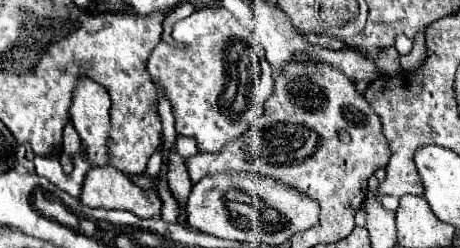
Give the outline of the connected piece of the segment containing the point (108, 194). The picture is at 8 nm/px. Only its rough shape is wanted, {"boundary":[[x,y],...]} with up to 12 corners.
{"boundary":[[114,166],[88,170],[80,202],[160,216],[146,194]]}

